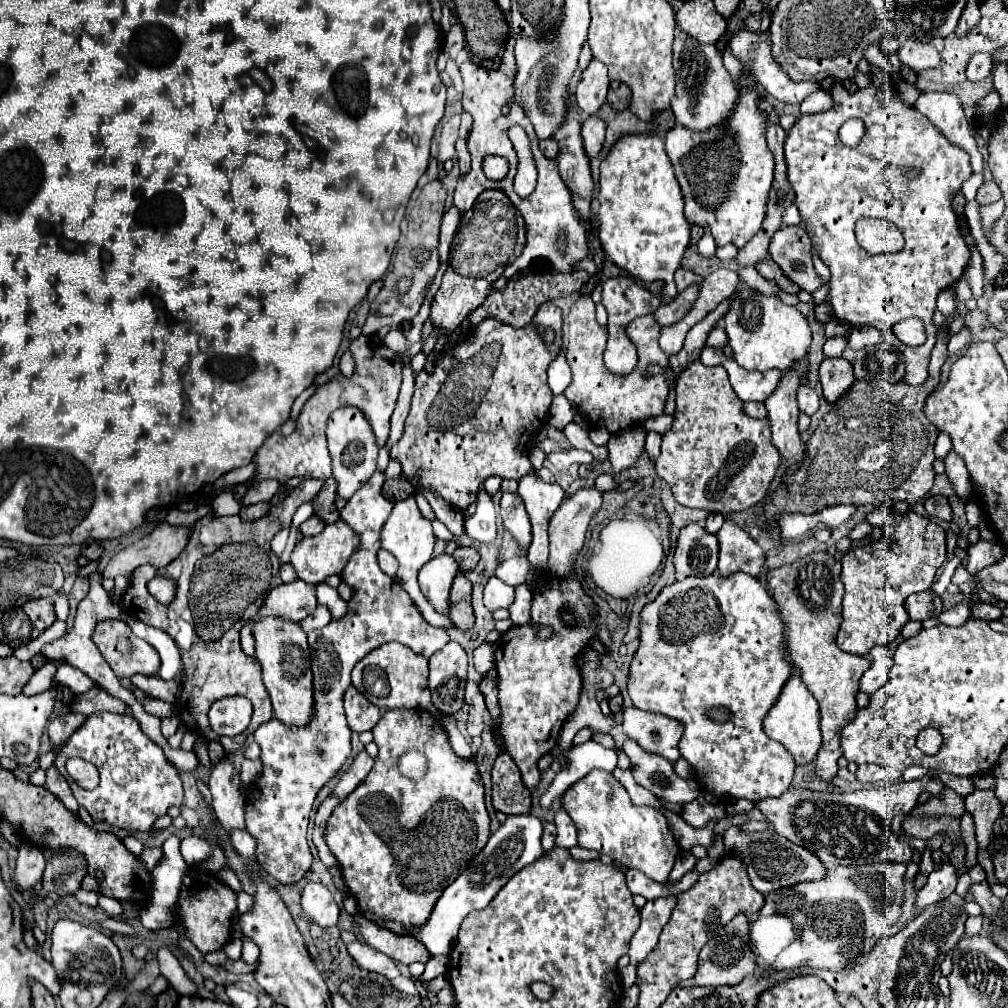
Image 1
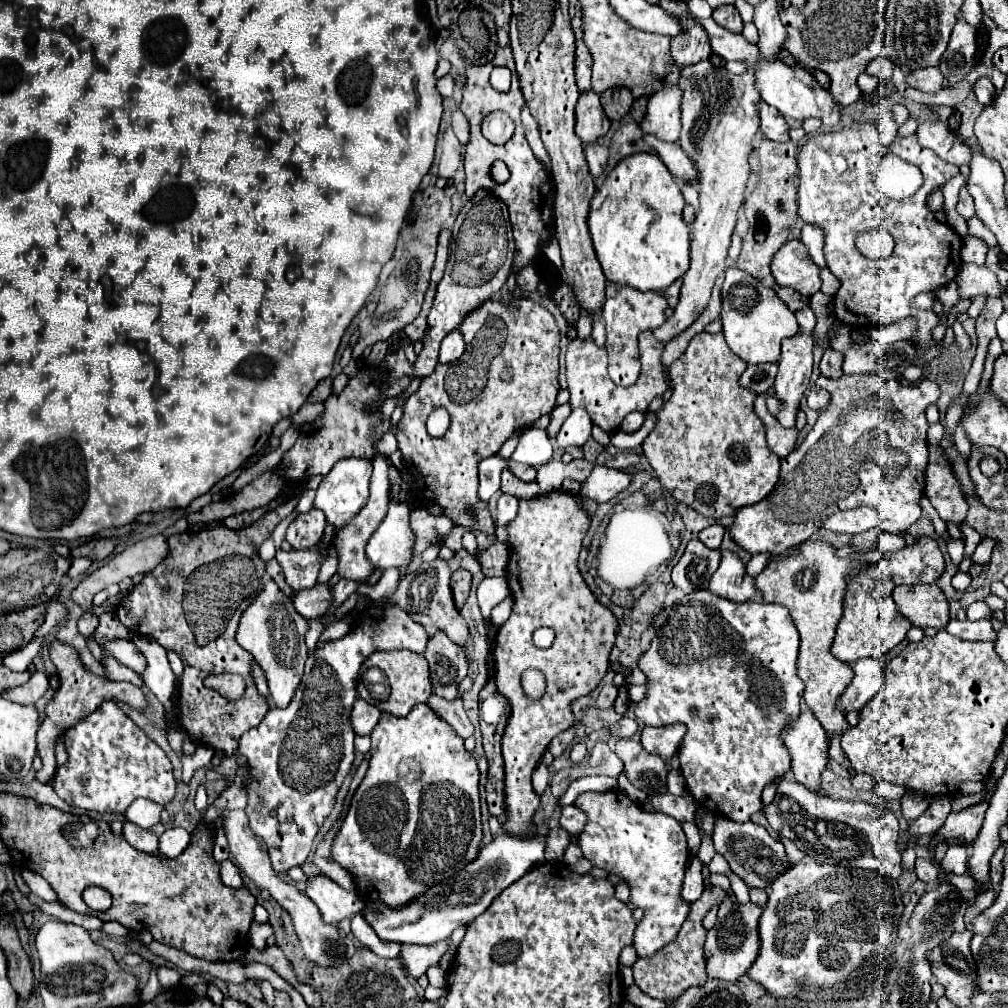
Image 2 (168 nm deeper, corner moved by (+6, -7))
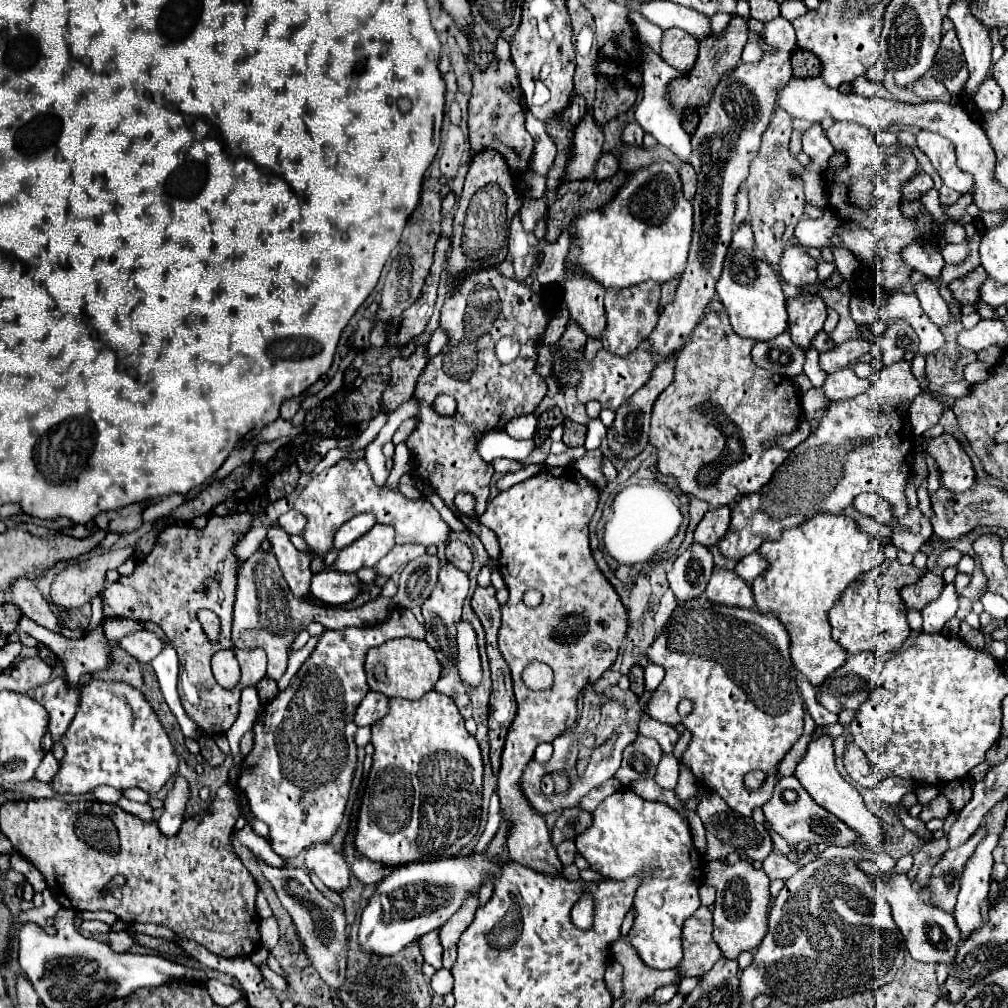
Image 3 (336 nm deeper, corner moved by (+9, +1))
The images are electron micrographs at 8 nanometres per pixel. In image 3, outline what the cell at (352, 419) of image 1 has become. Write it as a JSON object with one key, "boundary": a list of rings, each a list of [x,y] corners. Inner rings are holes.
{"boundary":[[[340,460],[336,466],[328,470],[328,474],[318,474],[310,480],[310,484],[302,490],[298,500],[294,502],[294,510],[306,516],[308,524],[304,528],[302,538],[310,546],[310,556],[324,558],[326,552],[334,548],[334,534],[338,528],[362,512],[372,512],[378,520],[378,524],[392,526],[396,530],[396,544],[442,544],[450,528],[440,518],[438,510],[424,498],[410,500],[400,492],[394,492],[386,486],[376,486],[372,480],[372,474],[368,470],[368,464],[364,460]]]}

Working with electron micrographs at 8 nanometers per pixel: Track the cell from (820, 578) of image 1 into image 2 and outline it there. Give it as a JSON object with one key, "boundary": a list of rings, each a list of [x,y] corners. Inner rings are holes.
{"boundary":[[[821,540],[803,542],[797,546],[797,550],[799,554],[793,558],[777,556],[777,560],[767,564],[767,568],[755,578],[755,586],[761,590],[765,602],[783,604],[789,608],[795,628],[801,636],[797,670],[799,670],[799,678],[805,682],[805,692],[803,692],[805,704],[813,710],[815,718],[829,732],[829,736],[833,734],[843,736],[849,724],[845,720],[845,714],[839,710],[837,702],[839,702],[839,696],[845,692],[847,684],[851,684],[853,672],[849,664],[839,662],[831,654],[831,644],[843,610],[845,576],[849,572],[859,570],[861,564],[847,558],[837,558],[835,550]]]}

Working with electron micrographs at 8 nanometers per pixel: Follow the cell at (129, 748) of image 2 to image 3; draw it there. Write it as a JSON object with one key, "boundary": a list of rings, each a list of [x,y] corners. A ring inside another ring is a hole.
{"boundary":[[[90,680],[82,684],[78,712],[60,742],[66,754],[52,780],[58,794],[88,794],[102,784],[116,790],[138,786],[156,794],[178,772],[178,754],[156,712],[144,694],[126,682]]]}

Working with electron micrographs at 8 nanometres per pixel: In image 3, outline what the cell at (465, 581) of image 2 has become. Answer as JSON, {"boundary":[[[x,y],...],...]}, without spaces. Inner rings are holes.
{"boundary":[[[450,540],[446,546],[446,560],[458,566],[464,572],[470,572],[472,568],[472,550],[462,540]]]}

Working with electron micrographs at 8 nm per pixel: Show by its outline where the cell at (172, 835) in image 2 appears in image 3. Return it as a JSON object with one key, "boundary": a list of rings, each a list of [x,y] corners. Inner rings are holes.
{"boundary":[[[176,776],[176,782],[172,790],[168,790],[164,800],[164,812],[158,820],[158,828],[164,836],[178,834],[182,822],[184,822],[184,810],[190,800],[190,786],[184,776]]]}

